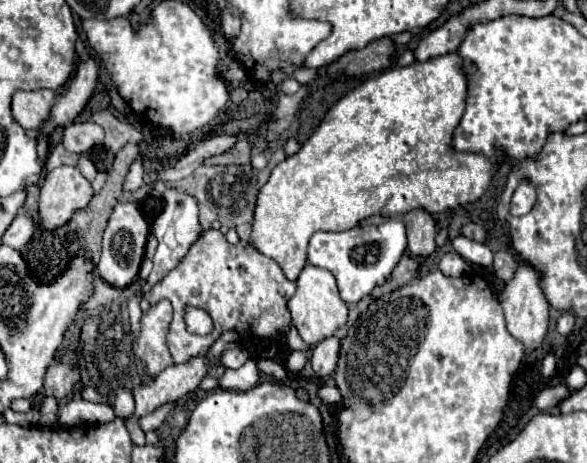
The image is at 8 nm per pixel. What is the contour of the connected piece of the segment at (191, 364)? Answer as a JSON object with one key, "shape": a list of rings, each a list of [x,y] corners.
{"shape":[[[195,357],[193,361],[187,361],[183,365],[171,365],[167,369],[163,369],[153,383],[147,383],[147,385],[137,385],[133,387],[133,395],[135,395],[135,413],[131,417],[125,419],[125,427],[127,431],[131,433],[131,439],[133,439],[134,445],[145,445],[145,433],[141,429],[141,419],[147,415],[147,413],[153,413],[155,409],[167,405],[167,403],[175,403],[177,399],[185,397],[187,393],[193,393],[199,385],[199,381],[207,375],[207,369],[211,367],[211,363],[207,363],[205,357]]]}

